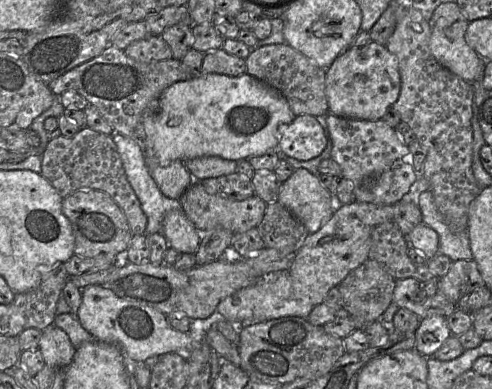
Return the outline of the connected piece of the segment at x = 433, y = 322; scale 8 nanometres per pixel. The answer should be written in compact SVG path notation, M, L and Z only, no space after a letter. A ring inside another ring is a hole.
M434 315L420 320L415 331L415 350L425 357L432 357L452 335L445 317Z

